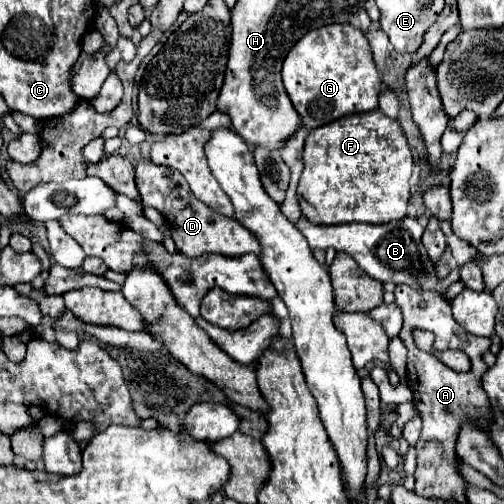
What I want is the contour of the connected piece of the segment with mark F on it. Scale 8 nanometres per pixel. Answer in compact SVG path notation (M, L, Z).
M380 110L350 114L308 132L304 172L298 184L302 214L314 224L402 220L410 200L414 158L400 124Z

